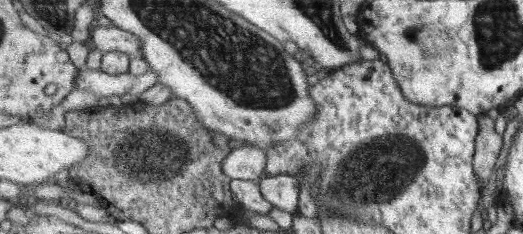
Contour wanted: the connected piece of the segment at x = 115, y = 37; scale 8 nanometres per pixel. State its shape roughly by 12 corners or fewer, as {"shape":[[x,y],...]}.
{"shape":[[113,24],[91,42],[103,53],[143,54],[139,36]]}

